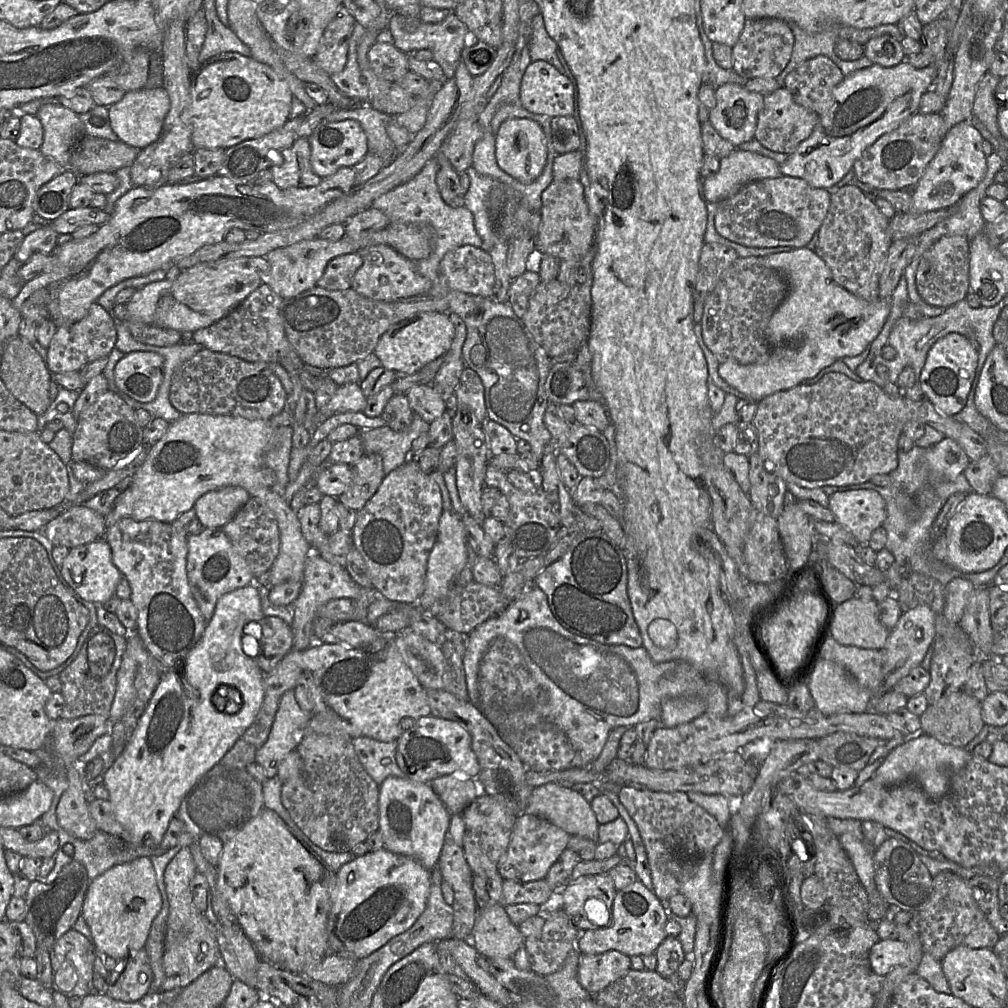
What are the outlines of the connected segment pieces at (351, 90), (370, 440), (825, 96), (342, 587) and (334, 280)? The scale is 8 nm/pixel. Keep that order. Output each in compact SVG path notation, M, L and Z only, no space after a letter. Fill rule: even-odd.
M356 22L349 40L346 64L340 72L330 76L344 96L360 102L368 102L368 86L357 61L357 46L364 32L365 29Z
M417 413L404 431L394 431L389 426L371 430L359 430L364 454L377 453L383 460L384 475L405 463L412 454L412 442L422 433L429 431L429 424Z
M817 56L792 70L786 76L783 87L790 92L795 103L820 117L832 106L833 90L844 78L833 61Z
M311 552L308 554L304 562L302 589L299 596L292 603L293 649L303 651L317 643L313 634L313 622L319 609L324 604L330 600L340 598L355 600L360 595L360 588L345 568L329 563L317 553Z
M350 253L333 258L326 266L317 285L327 290L346 290L363 259L360 253Z

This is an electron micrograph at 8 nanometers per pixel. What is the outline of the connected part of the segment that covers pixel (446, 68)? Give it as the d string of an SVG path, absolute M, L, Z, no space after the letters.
M391 13L388 29L393 37L393 45L408 54L411 51L428 49L432 52L432 60L441 67L446 79L454 76L461 59L461 52L470 39L467 26L455 14L449 14L439 23L425 23L420 18L406 18L402 15Z

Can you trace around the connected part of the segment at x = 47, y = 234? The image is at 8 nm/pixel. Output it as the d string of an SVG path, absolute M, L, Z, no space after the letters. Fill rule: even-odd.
M47 222L24 236L14 254L14 258L23 264L34 255L49 255L57 247L58 238L59 234Z

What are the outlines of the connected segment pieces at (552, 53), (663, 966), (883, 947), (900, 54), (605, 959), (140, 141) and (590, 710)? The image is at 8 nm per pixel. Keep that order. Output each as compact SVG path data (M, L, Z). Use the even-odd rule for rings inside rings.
M541 13L537 14L531 22L529 53L531 61L543 60L548 62L563 75L565 75L565 69L569 68L559 46L548 35Z
M666 938L655 951L657 958L656 972L677 987L683 987L677 971L685 960L685 953L677 938Z
M879 940L869 952L872 970L886 976L895 966L905 964L908 960L907 945L900 940Z
M888 35L870 39L863 46L863 53L873 65L885 68L900 64L905 57L901 42Z
M616 950L601 954L581 954L578 981L590 994L595 995L631 969L630 957Z
M141 89L128 92L117 103L109 107L109 121L112 130L123 143L143 150L155 142L163 128L164 120L170 110L170 99L165 89Z
M532 584L528 585L525 592L500 615L484 621L467 636L463 667L469 701L477 707L480 702L479 665L492 641L498 637L506 638L518 648L531 675L549 692L550 699L547 704L525 707L534 708L546 721L555 724L566 734L572 746L582 757L582 767L589 767L599 758L609 733L614 728L635 727L641 722L652 719L657 720L659 727L662 727L660 717L665 700L677 697L702 698L707 704L705 713L715 717L733 716L762 700L757 687L757 672L751 663L746 640L740 642L740 645L735 645L743 667L744 690L741 694L733 694L722 683L704 675L685 661L672 660L656 663L643 646L640 648L625 645L609 646L572 634L553 616L546 594L538 586Z

